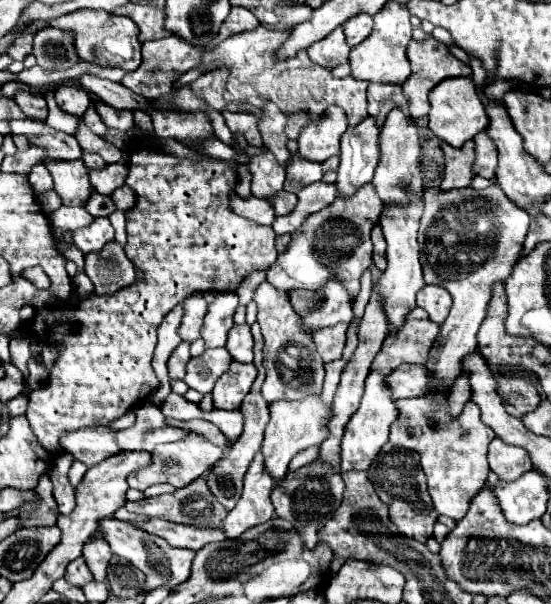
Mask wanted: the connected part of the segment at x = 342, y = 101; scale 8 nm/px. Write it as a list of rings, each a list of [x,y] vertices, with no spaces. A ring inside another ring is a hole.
[[[252,29],[234,37],[228,37],[212,51],[202,53],[200,67],[204,73],[214,69],[228,69],[228,79],[224,85],[224,99],[226,101],[244,101],[258,109],[262,109],[268,101],[276,103],[276,107],[288,117],[286,135],[288,139],[296,141],[300,131],[310,123],[316,121],[328,105],[338,105],[344,109],[348,117],[348,125],[354,127],[362,119],[368,117],[368,103],[366,103],[366,81],[354,81],[352,77],[334,79],[328,69],[314,65],[306,51],[298,53],[298,57],[290,61],[274,61],[274,53],[286,41],[290,33],[274,33],[268,29]]]

